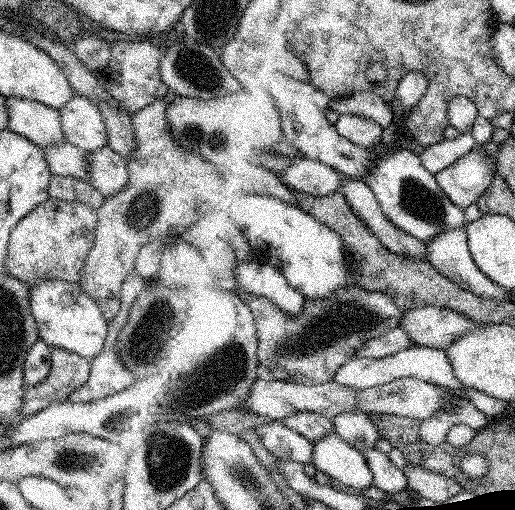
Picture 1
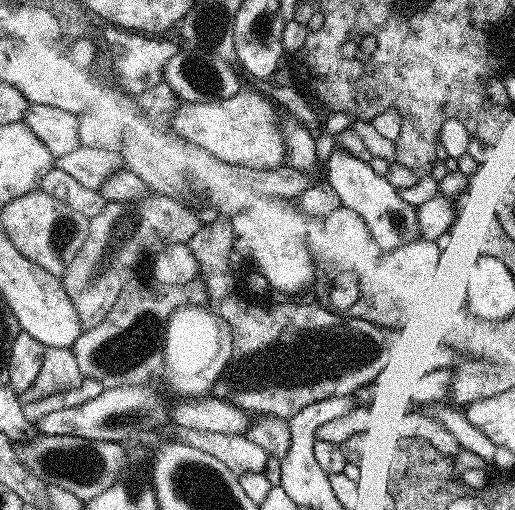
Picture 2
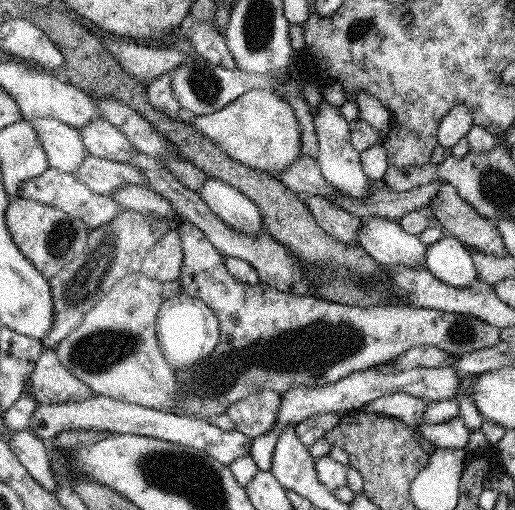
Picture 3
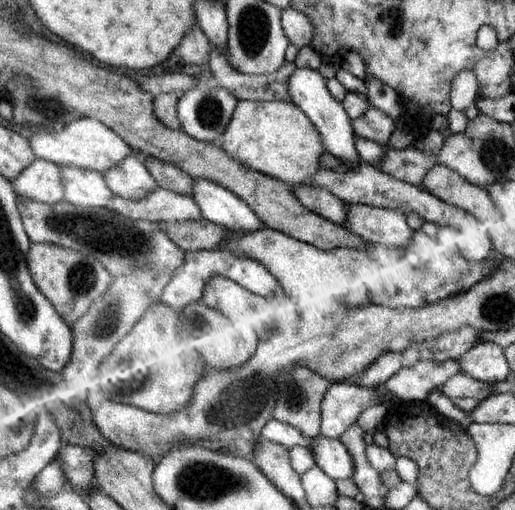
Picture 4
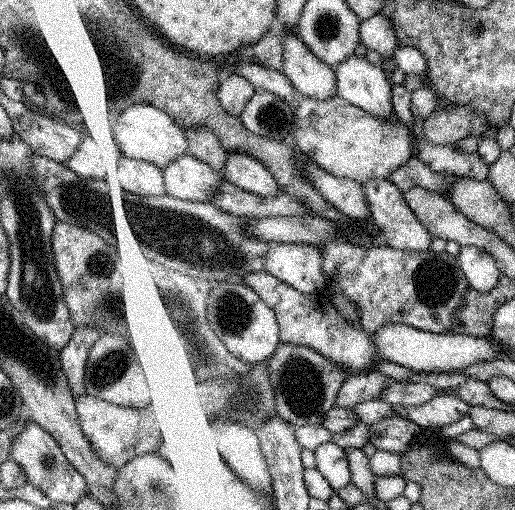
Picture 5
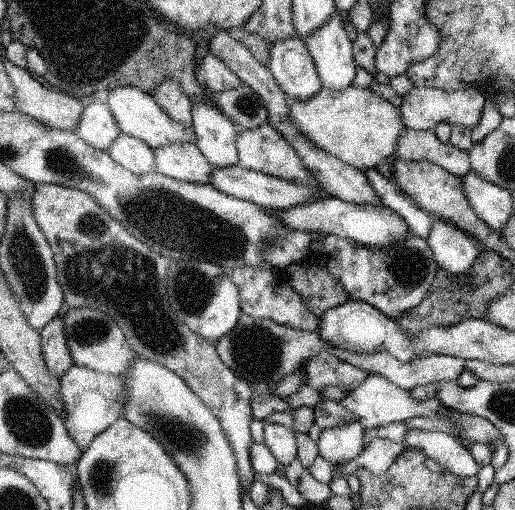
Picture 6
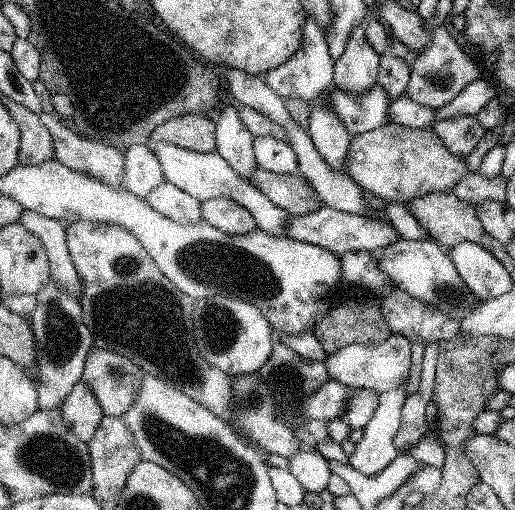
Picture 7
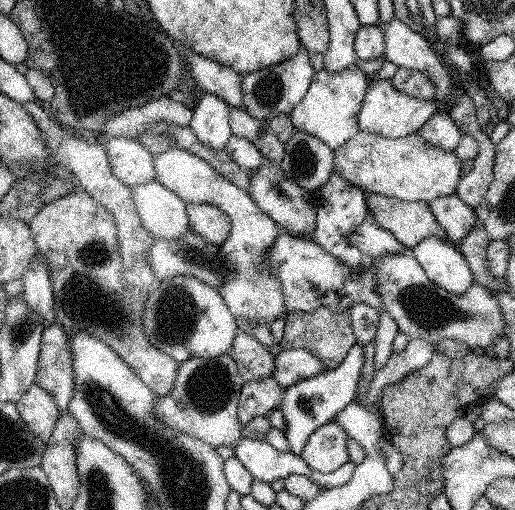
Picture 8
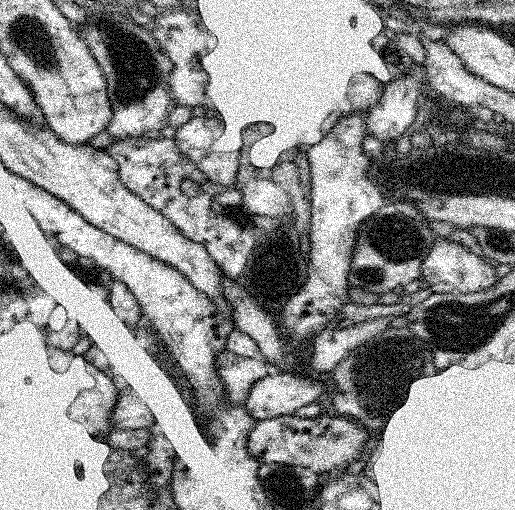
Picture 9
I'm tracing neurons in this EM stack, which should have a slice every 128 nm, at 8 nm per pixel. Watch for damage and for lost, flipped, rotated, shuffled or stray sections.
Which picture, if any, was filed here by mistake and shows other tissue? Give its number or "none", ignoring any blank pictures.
9

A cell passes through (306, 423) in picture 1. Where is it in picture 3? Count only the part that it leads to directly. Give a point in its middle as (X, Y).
(254, 417)

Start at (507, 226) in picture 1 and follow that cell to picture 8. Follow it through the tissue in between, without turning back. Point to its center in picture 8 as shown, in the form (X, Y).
(441, 261)

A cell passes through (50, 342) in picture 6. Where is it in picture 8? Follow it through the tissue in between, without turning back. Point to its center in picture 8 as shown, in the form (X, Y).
(36, 408)

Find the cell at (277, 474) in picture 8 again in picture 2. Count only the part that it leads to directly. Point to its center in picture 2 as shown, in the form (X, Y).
(306, 484)

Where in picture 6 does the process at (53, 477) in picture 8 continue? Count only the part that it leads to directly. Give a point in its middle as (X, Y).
(91, 400)

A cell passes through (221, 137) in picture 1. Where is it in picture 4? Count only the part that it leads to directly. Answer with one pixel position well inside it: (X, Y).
(275, 138)

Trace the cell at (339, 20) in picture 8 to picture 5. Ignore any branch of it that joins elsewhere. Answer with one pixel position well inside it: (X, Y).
(360, 83)

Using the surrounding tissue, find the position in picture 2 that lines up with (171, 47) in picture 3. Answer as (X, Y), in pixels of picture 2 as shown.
(181, 42)

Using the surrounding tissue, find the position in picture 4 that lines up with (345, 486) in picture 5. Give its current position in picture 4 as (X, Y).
(340, 478)

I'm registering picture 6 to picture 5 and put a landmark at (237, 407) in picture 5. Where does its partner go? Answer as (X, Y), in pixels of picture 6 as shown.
(192, 385)

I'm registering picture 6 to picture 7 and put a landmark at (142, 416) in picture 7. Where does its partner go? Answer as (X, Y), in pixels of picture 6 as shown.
(106, 375)

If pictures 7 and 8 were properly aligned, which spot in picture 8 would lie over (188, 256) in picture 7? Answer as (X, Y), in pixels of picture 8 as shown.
(158, 246)

